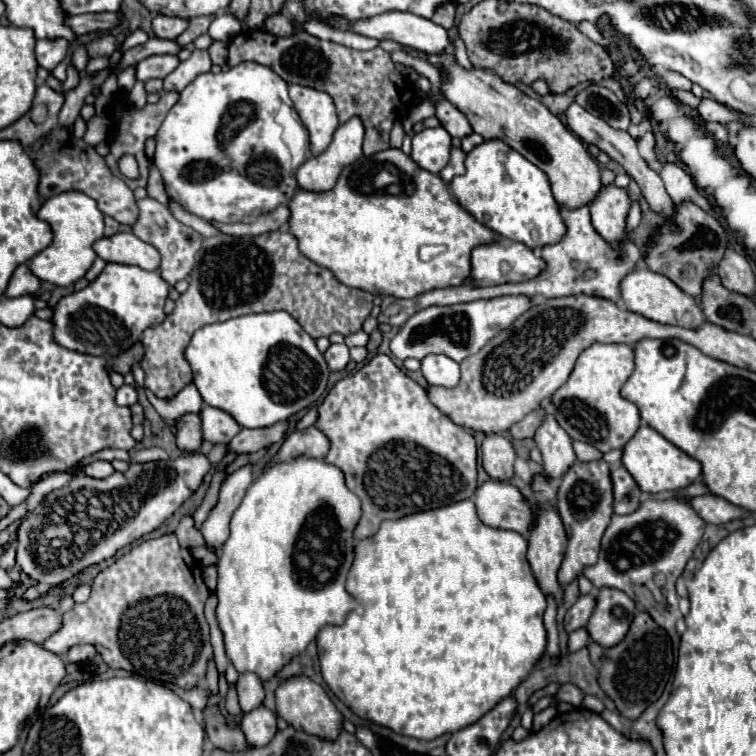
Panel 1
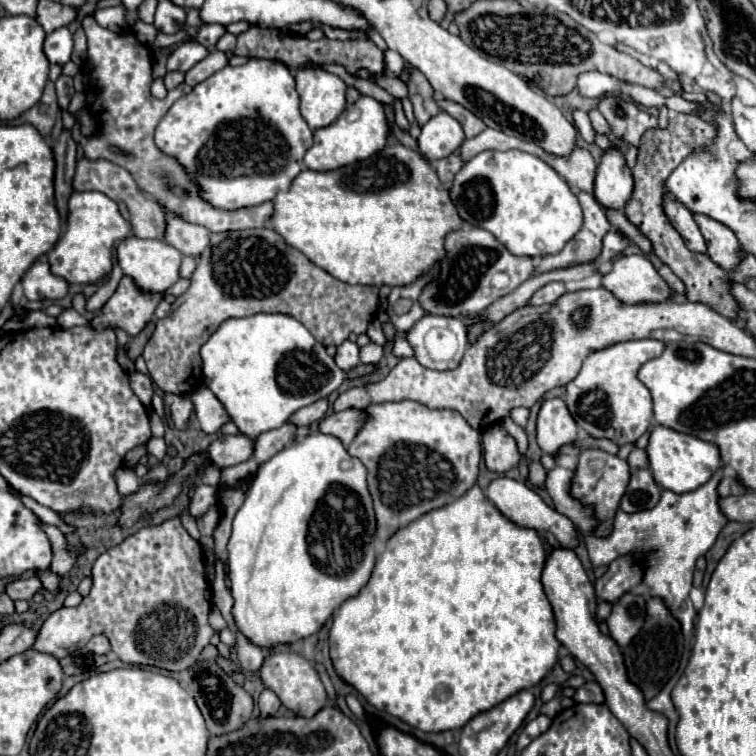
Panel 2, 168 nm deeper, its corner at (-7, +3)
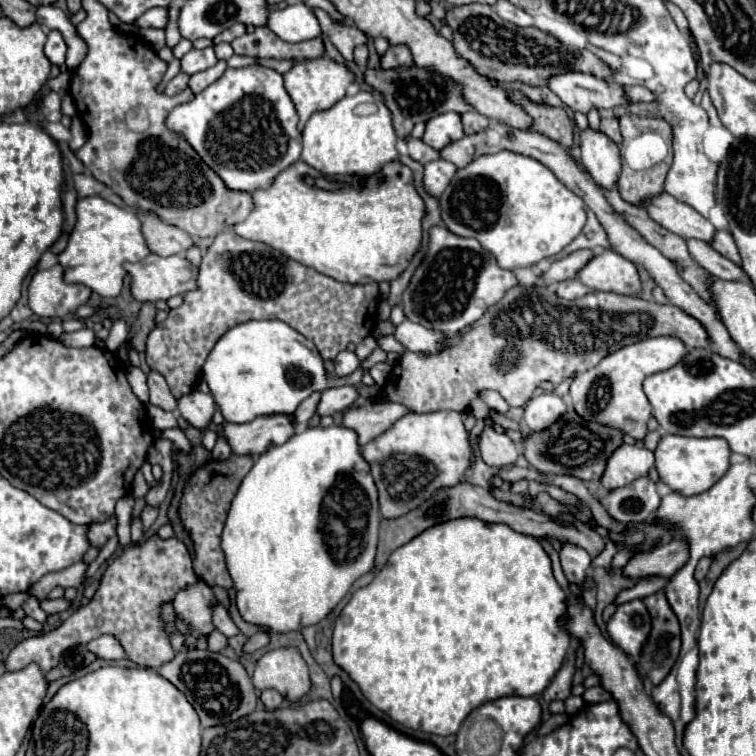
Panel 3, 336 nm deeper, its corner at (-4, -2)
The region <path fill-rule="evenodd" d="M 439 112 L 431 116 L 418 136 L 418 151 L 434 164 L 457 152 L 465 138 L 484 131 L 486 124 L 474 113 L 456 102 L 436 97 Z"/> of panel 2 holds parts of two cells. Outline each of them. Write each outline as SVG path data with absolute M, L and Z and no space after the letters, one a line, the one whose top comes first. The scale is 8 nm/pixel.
M436 97L436 99L439 109L450 113L450 116L453 116L453 118L460 122L464 129L465 138L476 136L486 128L484 121L480 120L478 116L475 116L474 113L464 108L464 106L450 100L445 100L442 97Z
M441 109L436 116L431 116L430 120L421 126L421 130L417 138L417 150L421 155L427 156L433 164L459 151L465 139L464 129L460 122Z

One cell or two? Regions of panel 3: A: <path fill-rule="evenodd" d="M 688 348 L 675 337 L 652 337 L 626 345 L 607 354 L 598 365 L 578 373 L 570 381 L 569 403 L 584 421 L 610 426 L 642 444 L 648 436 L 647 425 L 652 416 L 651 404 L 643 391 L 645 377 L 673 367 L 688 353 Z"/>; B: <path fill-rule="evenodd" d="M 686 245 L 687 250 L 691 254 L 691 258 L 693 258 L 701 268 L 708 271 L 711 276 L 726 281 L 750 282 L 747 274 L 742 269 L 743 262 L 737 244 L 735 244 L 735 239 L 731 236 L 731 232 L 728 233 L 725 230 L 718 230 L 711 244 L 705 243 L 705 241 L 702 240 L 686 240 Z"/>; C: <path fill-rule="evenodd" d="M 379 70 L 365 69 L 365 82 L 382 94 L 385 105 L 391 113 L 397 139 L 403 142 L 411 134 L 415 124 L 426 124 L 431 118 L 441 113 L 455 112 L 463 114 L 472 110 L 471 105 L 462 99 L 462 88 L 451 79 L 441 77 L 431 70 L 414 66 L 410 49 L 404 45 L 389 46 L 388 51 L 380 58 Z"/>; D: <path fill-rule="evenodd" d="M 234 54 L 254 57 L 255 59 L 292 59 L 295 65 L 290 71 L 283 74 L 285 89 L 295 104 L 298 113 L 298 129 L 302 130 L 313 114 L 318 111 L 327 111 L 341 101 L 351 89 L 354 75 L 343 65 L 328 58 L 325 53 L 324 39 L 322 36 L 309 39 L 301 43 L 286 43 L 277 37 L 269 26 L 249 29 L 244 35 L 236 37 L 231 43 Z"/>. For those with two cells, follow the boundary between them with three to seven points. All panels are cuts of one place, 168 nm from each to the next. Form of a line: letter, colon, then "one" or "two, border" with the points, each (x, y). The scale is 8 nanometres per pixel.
A: one
B: two, border (711, 244), (717, 252), (741, 267)
C: two, border (413, 66), (397, 69), (381, 68)
D: two, border (325, 56), (310, 58), (295, 61)

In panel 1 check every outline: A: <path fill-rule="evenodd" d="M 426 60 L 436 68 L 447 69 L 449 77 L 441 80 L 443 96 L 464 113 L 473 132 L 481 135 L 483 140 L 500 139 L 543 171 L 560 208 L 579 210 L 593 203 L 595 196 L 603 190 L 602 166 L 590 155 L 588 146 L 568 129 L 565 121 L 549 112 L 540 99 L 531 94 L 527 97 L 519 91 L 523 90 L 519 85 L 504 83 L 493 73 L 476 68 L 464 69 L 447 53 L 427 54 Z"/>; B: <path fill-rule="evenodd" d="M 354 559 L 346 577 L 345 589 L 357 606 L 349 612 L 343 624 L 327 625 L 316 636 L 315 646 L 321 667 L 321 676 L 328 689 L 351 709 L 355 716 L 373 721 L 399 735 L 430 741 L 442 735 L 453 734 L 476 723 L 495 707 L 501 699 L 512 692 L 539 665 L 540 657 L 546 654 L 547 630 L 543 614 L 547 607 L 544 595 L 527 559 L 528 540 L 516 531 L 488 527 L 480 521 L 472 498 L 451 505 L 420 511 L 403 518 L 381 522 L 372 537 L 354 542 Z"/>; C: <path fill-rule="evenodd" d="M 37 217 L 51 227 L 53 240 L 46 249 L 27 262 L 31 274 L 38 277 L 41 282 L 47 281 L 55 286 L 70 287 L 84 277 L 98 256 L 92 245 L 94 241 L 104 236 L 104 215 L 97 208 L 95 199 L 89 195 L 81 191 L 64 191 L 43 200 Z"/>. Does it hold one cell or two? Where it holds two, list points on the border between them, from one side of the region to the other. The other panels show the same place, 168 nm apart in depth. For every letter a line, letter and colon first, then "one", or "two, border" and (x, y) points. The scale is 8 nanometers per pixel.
A: one
B: one
C: one

